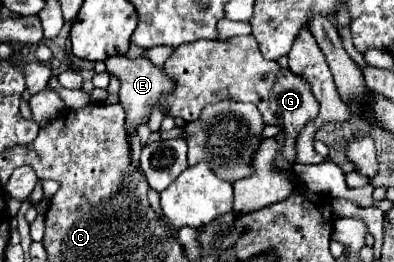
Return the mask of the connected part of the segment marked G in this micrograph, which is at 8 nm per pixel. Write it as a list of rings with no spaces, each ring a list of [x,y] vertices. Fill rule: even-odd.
[[[252,34],[228,40],[196,40],[182,44],[172,52],[164,68],[176,84],[172,96],[168,96],[168,112],[172,112],[172,116],[190,122],[200,116],[200,110],[206,104],[216,100],[234,98],[240,102],[252,102],[262,112],[266,124],[284,126],[286,140],[282,152],[290,162],[294,162],[296,136],[308,120],[316,118],[318,100],[314,98],[308,80],[296,76],[290,68],[280,68],[276,62],[262,58]]]

